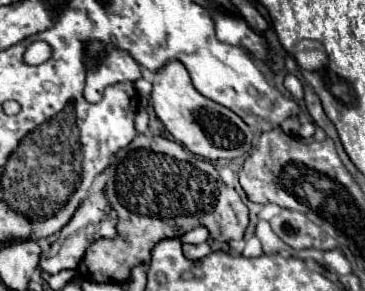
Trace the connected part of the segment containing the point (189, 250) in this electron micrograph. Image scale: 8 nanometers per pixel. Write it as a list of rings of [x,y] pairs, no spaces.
[[[207,242],[201,244],[183,244],[182,250],[184,256],[189,260],[201,260],[203,256],[207,256],[211,252]]]

